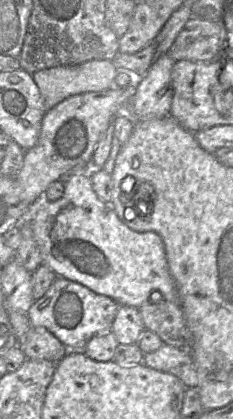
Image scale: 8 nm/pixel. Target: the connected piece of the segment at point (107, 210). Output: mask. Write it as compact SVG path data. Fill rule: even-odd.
M72 174L64 183L64 193L61 198L56 201L48 201L42 199L31 213L24 220L29 220L31 228L34 233L35 240L39 246L39 250L42 256L42 264L48 266L55 274L59 277L63 277L75 282L78 282L97 294L102 294L108 296L115 300L119 305L132 306L139 308L143 303L145 303L150 296L154 293L162 295L162 298L166 301L172 301L180 304L178 290L176 288L174 279L171 276L163 240L161 237L153 231L138 232L130 229L125 223L123 223L116 212L113 210L111 205L103 202L95 193L92 182L88 174Z

